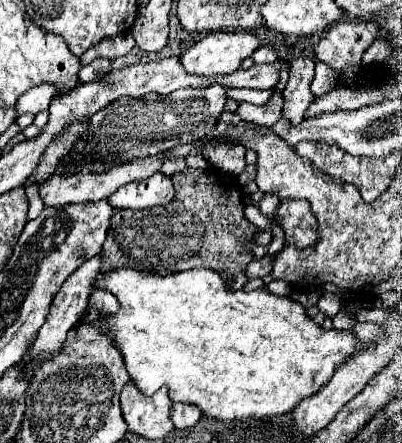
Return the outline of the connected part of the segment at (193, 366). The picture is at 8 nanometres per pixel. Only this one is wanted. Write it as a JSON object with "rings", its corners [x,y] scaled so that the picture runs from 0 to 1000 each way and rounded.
{"rings":[[[296,607],[296,612],[276,612],[271,621],[246,621],[236,648],[276,657],[296,684],[301,684],[301,702],[291,711],[266,711],[266,729],[256,743],[271,743],[276,756],[291,770],[291,783],[306,797],[316,837],[326,847],[326,856],[336,856],[336,869],[356,883],[356,887],[381,887],[391,883],[400,869],[420,874],[420,896],[425,905],[455,905],[455,910],[475,910],[490,914],[500,923],[500,932],[520,946],[550,946],[550,950],[585,950],[585,946],[654,946],[654,941],[689,941],[689,937],[709,937],[719,928],[729,928],[754,901],[784,892],[794,878],[803,878],[818,865],[818,847],[828,847],[863,810],[873,810],[878,801],[888,801],[893,792],[908,788],[908,779],[898,779],[888,770],[888,756],[878,747],[838,747],[838,743],[803,743],[799,734],[789,734],[769,711],[764,698],[719,675],[719,670],[694,670],[679,666],[669,657],[634,652],[634,657],[565,657],[555,630],[525,612],[525,607],[475,607],[475,612],[450,612],[435,621],[356,621],[336,607]]]}

